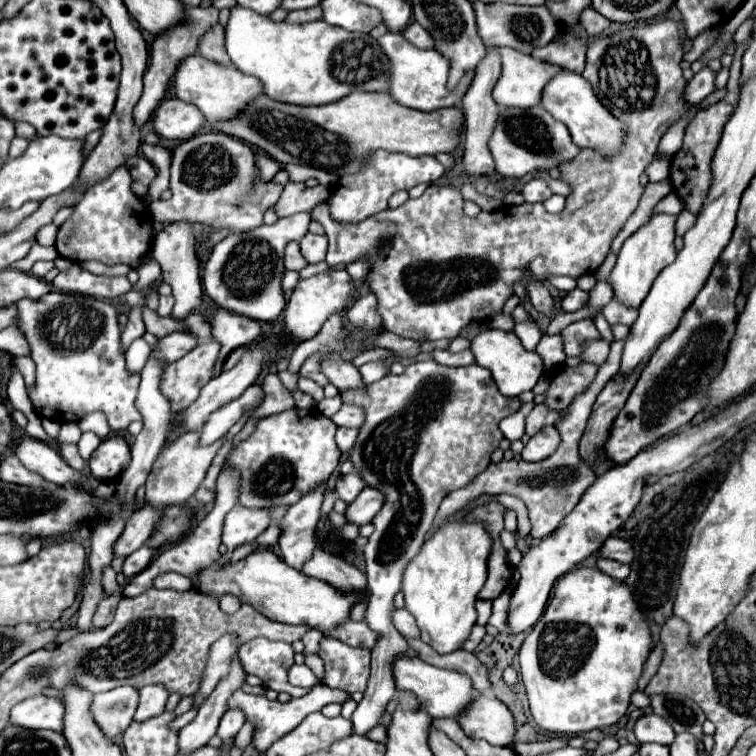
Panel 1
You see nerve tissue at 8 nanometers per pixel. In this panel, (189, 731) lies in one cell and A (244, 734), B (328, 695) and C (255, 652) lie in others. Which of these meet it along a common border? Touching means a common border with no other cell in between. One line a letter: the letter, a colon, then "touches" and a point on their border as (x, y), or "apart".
A: apart
B: touches (230, 697)
C: touches (242, 665)

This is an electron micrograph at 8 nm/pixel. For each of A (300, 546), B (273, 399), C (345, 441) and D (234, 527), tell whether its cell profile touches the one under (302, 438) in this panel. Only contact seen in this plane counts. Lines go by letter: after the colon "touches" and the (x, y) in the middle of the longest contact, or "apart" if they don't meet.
A: touches (306, 492)
B: touches (258, 422)
C: touches (336, 442)
D: touches (252, 507)

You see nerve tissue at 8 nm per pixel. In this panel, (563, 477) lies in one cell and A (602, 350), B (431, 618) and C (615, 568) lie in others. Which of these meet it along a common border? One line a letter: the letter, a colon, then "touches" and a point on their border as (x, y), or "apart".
A: touches (607, 357)
B: touches (446, 520)
C: apart

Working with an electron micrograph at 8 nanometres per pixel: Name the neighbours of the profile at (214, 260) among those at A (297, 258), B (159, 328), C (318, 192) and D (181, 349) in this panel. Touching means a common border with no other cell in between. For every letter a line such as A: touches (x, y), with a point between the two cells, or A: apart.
A: touches (284, 252)
B: apart
C: touches (295, 213)
D: apart

